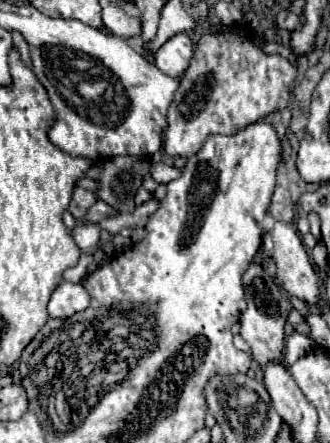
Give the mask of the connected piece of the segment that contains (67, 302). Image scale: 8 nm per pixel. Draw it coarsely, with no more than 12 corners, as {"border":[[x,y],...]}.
{"border":[[61,280],[47,312],[69,318],[89,306],[83,284]]}

